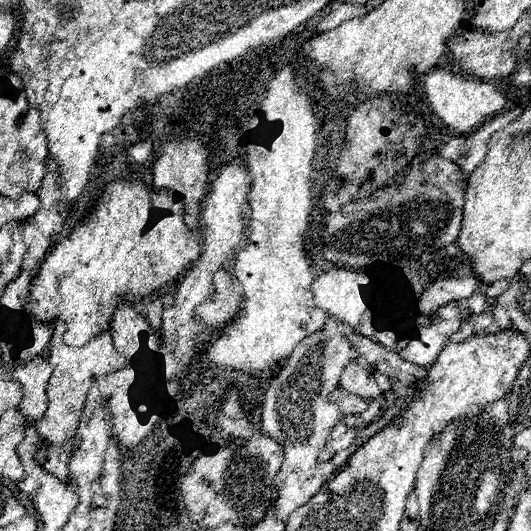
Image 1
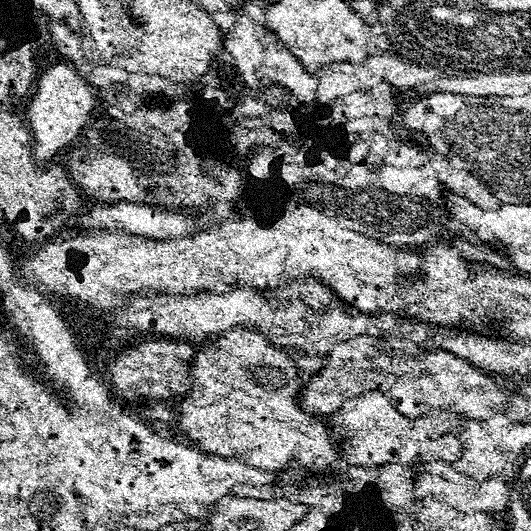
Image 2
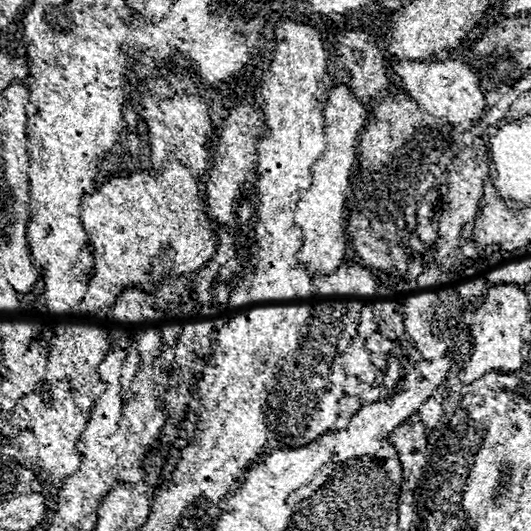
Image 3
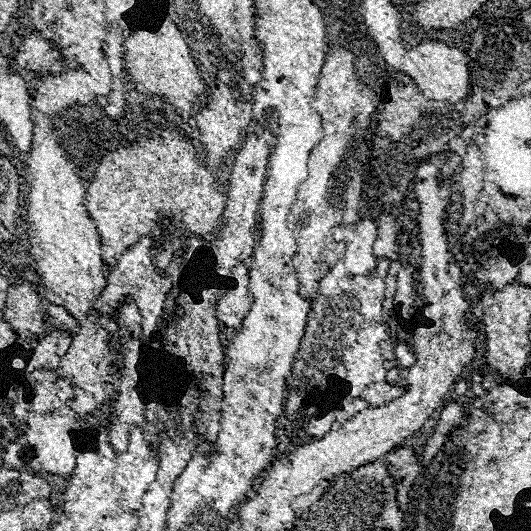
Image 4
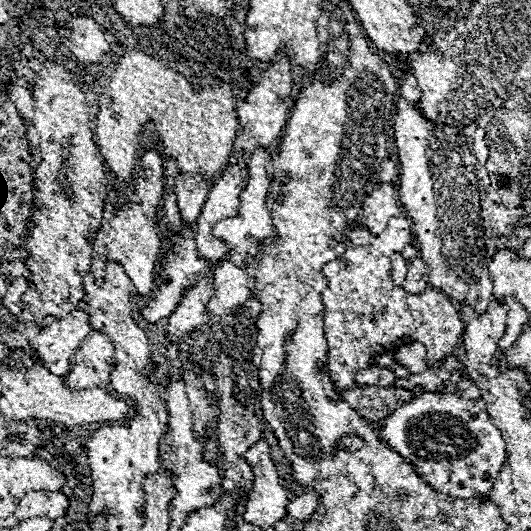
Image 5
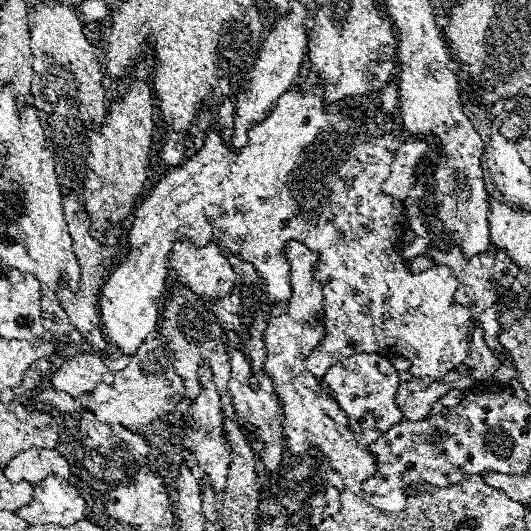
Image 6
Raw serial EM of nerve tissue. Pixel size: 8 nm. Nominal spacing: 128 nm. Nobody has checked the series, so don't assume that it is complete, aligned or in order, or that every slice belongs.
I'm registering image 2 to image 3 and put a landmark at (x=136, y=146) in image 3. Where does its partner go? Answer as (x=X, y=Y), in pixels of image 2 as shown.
(x=156, y=416)

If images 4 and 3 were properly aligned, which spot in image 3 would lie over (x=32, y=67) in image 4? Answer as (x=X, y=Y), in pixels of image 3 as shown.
(x=33, y=73)

